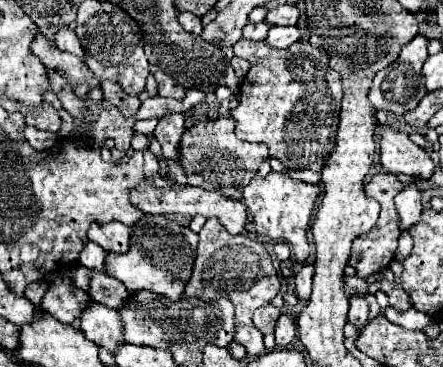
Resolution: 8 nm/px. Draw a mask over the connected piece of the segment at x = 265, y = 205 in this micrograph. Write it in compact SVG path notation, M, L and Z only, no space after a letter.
M272 171L266 177L254 177L246 187L242 195L242 203L248 207L252 219L254 219L254 229L260 235L280 239L292 245L292 253L296 261L306 261L310 257L310 245L306 239L306 233L312 225L312 215L314 215L314 205L320 195L318 185L302 183L286 173L276 173Z

